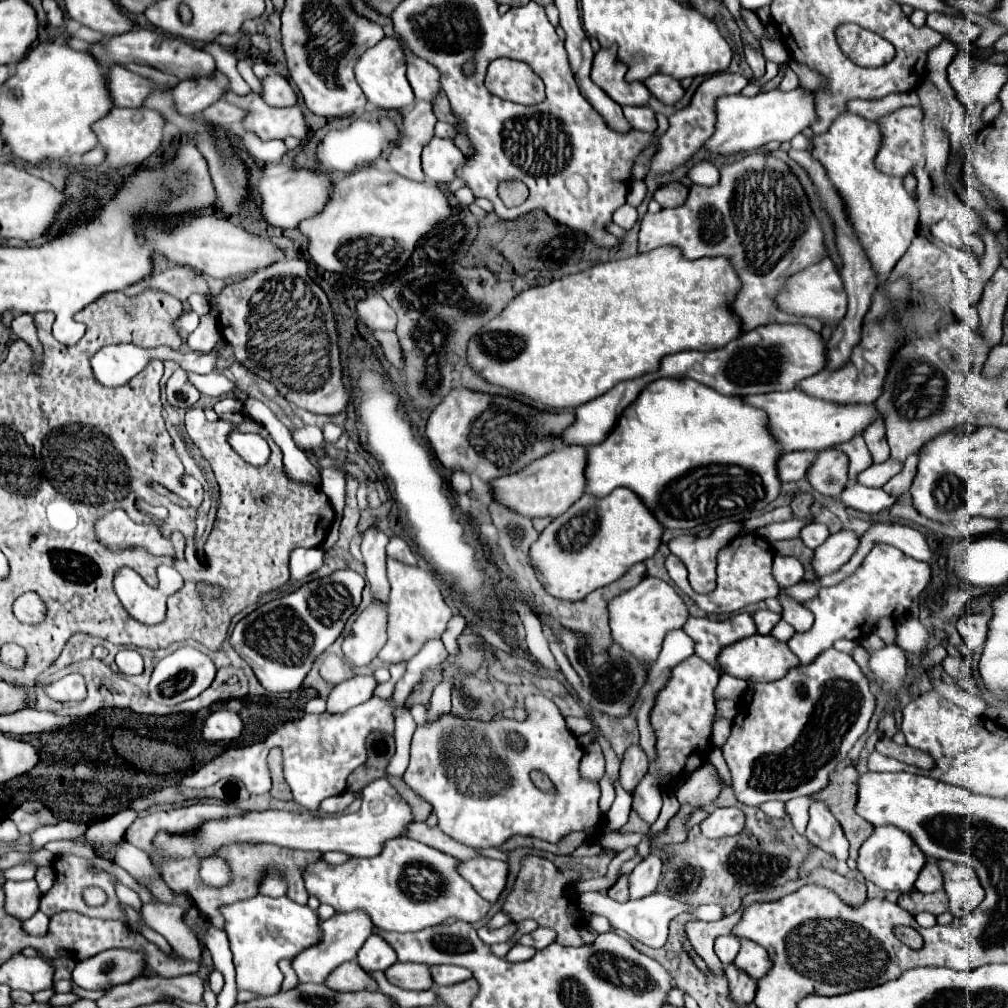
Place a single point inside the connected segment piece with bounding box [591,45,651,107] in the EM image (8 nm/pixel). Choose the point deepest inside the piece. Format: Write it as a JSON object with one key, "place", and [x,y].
{"place":[608,71]}

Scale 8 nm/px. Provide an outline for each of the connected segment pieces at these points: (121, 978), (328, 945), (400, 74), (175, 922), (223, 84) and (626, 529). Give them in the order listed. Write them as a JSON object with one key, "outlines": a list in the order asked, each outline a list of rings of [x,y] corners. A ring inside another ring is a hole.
{"outlines":[[[[111,949],[91,959],[77,961],[72,972],[73,982],[85,990],[105,989],[127,983],[141,975],[145,963],[141,951]]],[[[365,911],[335,913],[331,919],[323,921],[321,927],[323,927],[323,939],[315,947],[309,947],[307,951],[299,953],[293,959],[293,969],[299,975],[301,983],[323,983],[335,967],[339,967],[345,961],[353,961],[361,945],[373,933],[373,921]]],[[[385,37],[375,47],[367,49],[359,57],[359,61],[355,65],[355,79],[357,79],[359,87],[363,89],[369,103],[373,103],[381,109],[401,109],[401,107],[407,107],[415,101],[413,89],[405,77],[405,67],[407,67],[405,53],[403,53],[399,41]]],[[[175,893],[173,905],[163,905],[159,901],[155,905],[143,905],[141,924],[161,933],[179,957],[201,963],[199,941],[193,931],[181,921],[183,909],[189,909],[191,905],[191,899],[187,899],[183,893]]],[[[215,69],[213,75],[181,81],[173,91],[173,99],[177,105],[177,111],[183,115],[195,115],[217,103],[225,93],[229,91],[229,79]]],[[[617,487],[607,497],[585,493],[569,511],[553,519],[531,545],[531,565],[553,597],[583,599],[583,595],[619,579],[631,565],[651,559],[661,545],[663,531],[639,495],[627,487]]]]}

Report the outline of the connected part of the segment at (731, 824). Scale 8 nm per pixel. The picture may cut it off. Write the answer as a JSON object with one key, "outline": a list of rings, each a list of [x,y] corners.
{"outline":[[[725,807],[725,809],[715,809],[701,823],[701,833],[707,839],[719,839],[719,837],[729,837],[739,833],[743,825],[745,825],[743,811],[739,807]]]}

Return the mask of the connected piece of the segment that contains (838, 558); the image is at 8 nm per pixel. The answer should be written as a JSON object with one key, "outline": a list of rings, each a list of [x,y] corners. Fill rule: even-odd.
{"outline":[[[837,531],[827,537],[827,541],[815,551],[815,573],[823,577],[837,571],[859,547],[859,535],[853,531]]]}

